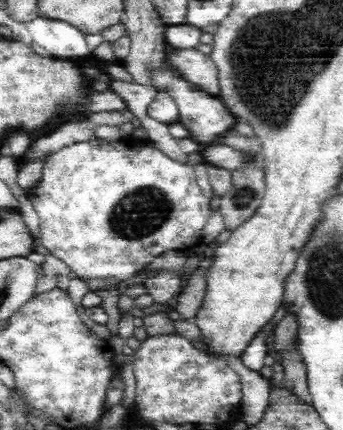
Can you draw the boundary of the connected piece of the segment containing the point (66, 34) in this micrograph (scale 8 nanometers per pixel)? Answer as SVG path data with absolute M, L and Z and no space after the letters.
M37 17L25 25L35 44L45 48L53 58L79 62L90 54L84 32L72 24Z

